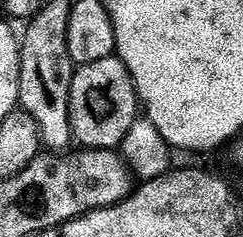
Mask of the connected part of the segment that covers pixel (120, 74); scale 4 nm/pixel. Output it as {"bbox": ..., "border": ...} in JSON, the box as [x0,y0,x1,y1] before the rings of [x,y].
{"bbox":[69,56,140,151],"border":[[[111,56],[96,60],[96,64],[77,67],[71,80],[69,109],[73,141],[79,147],[117,151],[128,130],[140,118],[134,78],[121,58]]]}

